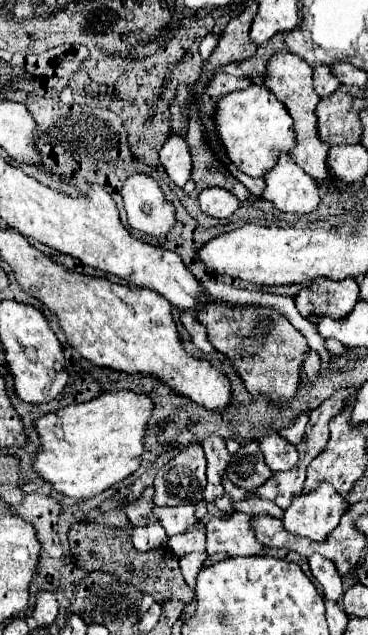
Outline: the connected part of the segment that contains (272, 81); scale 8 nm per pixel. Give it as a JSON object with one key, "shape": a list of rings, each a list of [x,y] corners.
{"shape":[[[277,52],[269,58],[265,66],[265,88],[271,94],[275,94],[279,102],[283,102],[283,106],[293,118],[297,144],[291,150],[291,156],[309,176],[313,176],[317,182],[323,182],[323,178],[327,178],[325,156],[329,146],[323,146],[323,142],[319,142],[319,136],[315,134],[315,106],[319,102],[319,96],[315,94],[311,82],[313,82],[313,68],[293,52]]]}

